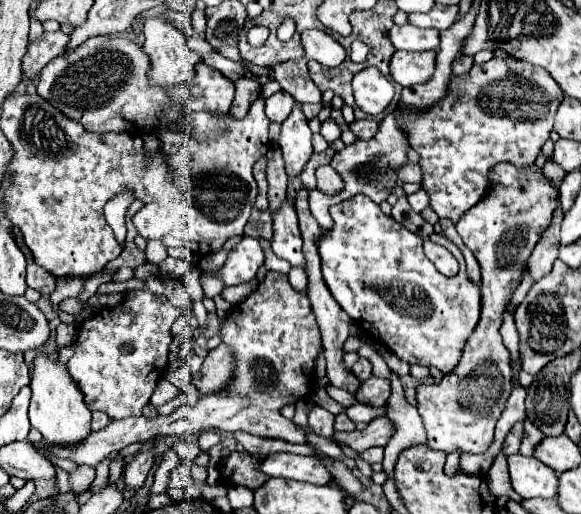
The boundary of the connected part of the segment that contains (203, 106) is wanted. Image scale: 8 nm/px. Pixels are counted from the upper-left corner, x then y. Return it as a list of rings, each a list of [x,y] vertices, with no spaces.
[[[96,36],[78,46],[76,52],[50,60],[42,68],[36,88],[62,114],[94,134],[152,134],[156,126],[166,126],[186,112],[208,112],[220,122],[220,132],[226,132],[224,118],[234,98],[234,82],[230,78],[198,62],[196,78],[190,86],[162,88],[148,82],[148,66],[148,54],[144,54],[140,44],[116,36]]]

